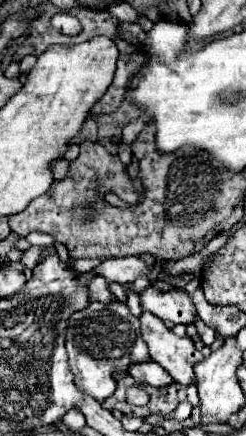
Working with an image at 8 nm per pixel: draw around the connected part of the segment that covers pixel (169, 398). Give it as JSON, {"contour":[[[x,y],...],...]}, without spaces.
{"contour":[[[173,382],[165,388],[145,386],[145,390],[149,394],[149,402],[145,406],[133,406],[133,414],[129,414],[129,416],[147,418],[151,414],[171,414],[181,402],[189,402],[191,406],[199,404],[195,384],[181,386],[179,382]]]}

